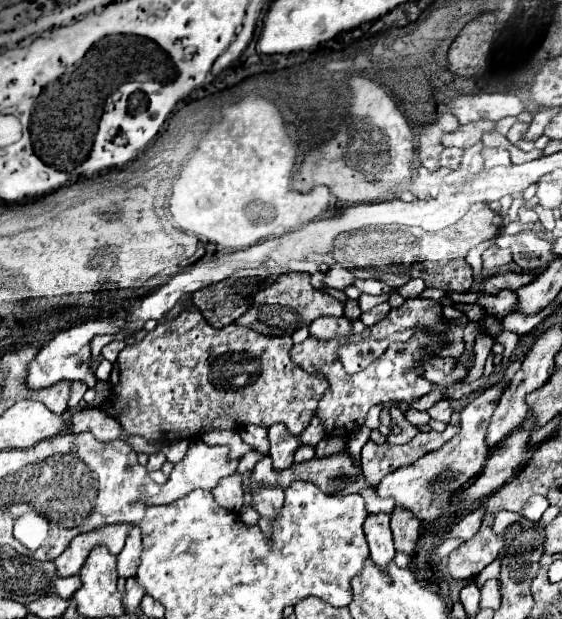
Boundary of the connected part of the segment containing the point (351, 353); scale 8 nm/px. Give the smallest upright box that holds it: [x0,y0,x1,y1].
[339,329,413,373]

